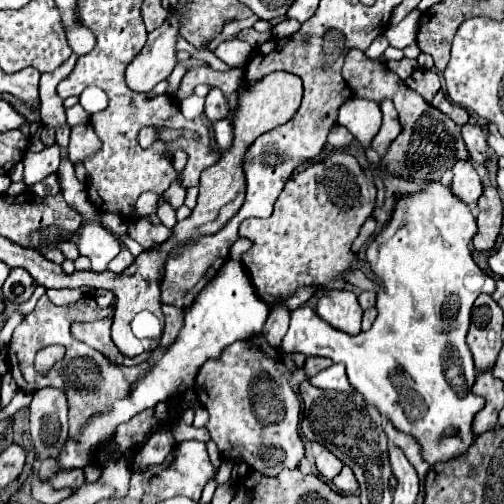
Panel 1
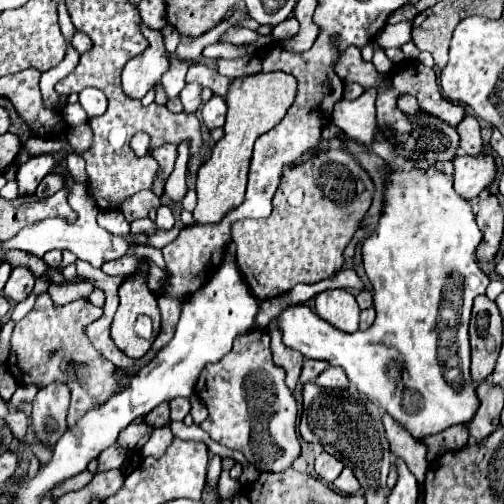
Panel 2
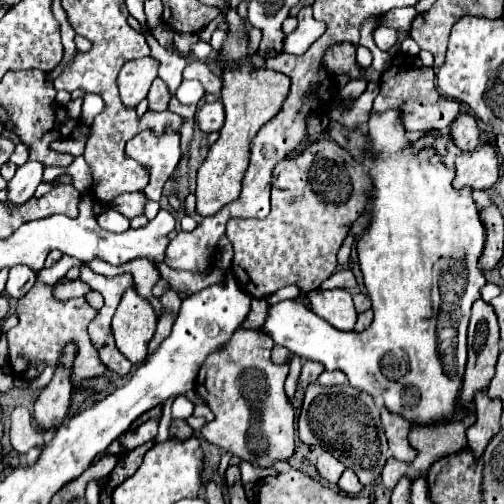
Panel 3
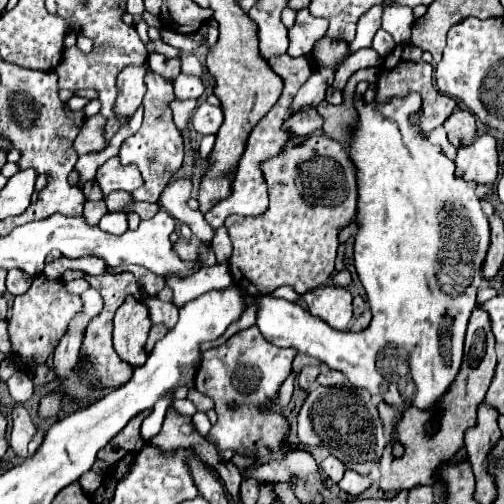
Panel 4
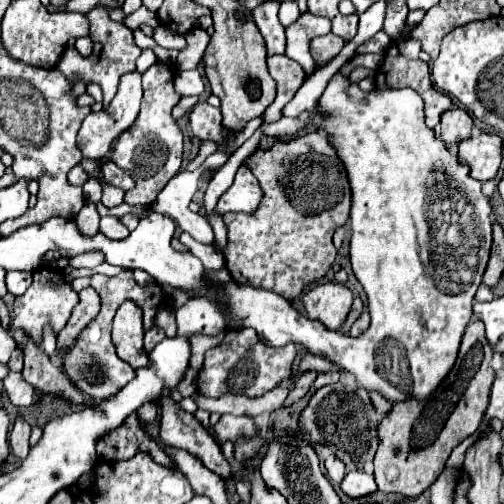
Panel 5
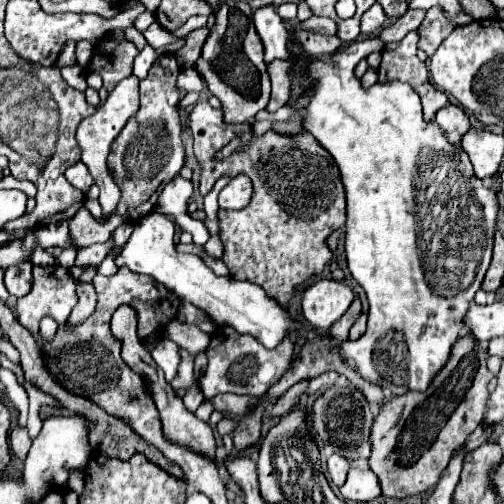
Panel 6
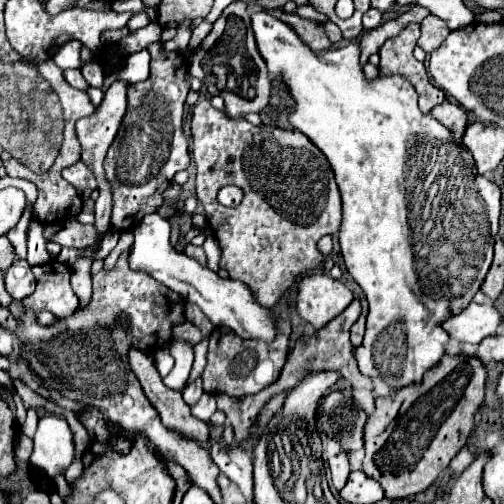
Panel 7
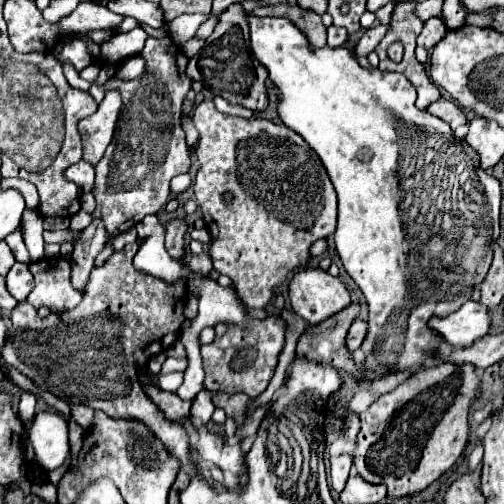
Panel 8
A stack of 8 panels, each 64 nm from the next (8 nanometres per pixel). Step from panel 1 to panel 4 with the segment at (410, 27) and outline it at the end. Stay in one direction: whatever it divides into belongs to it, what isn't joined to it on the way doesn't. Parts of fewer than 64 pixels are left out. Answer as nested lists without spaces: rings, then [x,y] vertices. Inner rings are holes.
[[[378,30],[376,32],[376,36],[374,36],[374,42],[372,42],[372,48],[380,54],[380,56],[388,56],[388,52],[392,52],[392,48],[394,48],[396,44],[394,44],[394,38],[392,38],[392,34],[388,34],[386,30]]]

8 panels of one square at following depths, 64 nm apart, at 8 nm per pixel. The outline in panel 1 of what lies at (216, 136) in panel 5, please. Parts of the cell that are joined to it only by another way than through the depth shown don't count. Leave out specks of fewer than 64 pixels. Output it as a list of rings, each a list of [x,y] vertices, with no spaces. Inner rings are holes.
[[[210,88],[208,96],[206,96],[204,114],[208,116],[210,122],[216,122],[216,120],[220,120],[220,118],[224,118],[228,114],[228,100],[222,94],[220,88]]]

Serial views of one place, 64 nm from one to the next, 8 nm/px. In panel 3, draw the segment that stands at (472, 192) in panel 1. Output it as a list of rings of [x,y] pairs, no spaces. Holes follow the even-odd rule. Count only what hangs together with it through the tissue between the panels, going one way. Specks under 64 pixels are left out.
[[[478,146],[474,152],[466,152],[456,156],[456,188],[472,188],[476,190],[488,190],[496,184],[500,176],[498,158],[492,146]]]

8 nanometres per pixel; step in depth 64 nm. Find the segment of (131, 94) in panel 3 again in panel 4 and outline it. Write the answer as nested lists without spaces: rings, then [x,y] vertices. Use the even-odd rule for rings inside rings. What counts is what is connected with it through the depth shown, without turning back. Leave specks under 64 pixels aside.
[[[148,62],[140,66],[126,66],[118,74],[118,100],[116,100],[116,112],[120,116],[132,116],[136,108],[142,104],[142,98],[146,94],[146,74],[150,72]]]

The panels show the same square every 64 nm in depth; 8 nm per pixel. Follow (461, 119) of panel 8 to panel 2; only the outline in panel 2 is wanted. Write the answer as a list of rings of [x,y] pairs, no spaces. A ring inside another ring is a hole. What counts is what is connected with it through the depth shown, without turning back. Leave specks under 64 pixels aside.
[[[466,116],[458,124],[458,134],[460,134],[460,146],[468,156],[480,156],[484,150],[484,142],[480,138],[480,124],[474,116]]]

